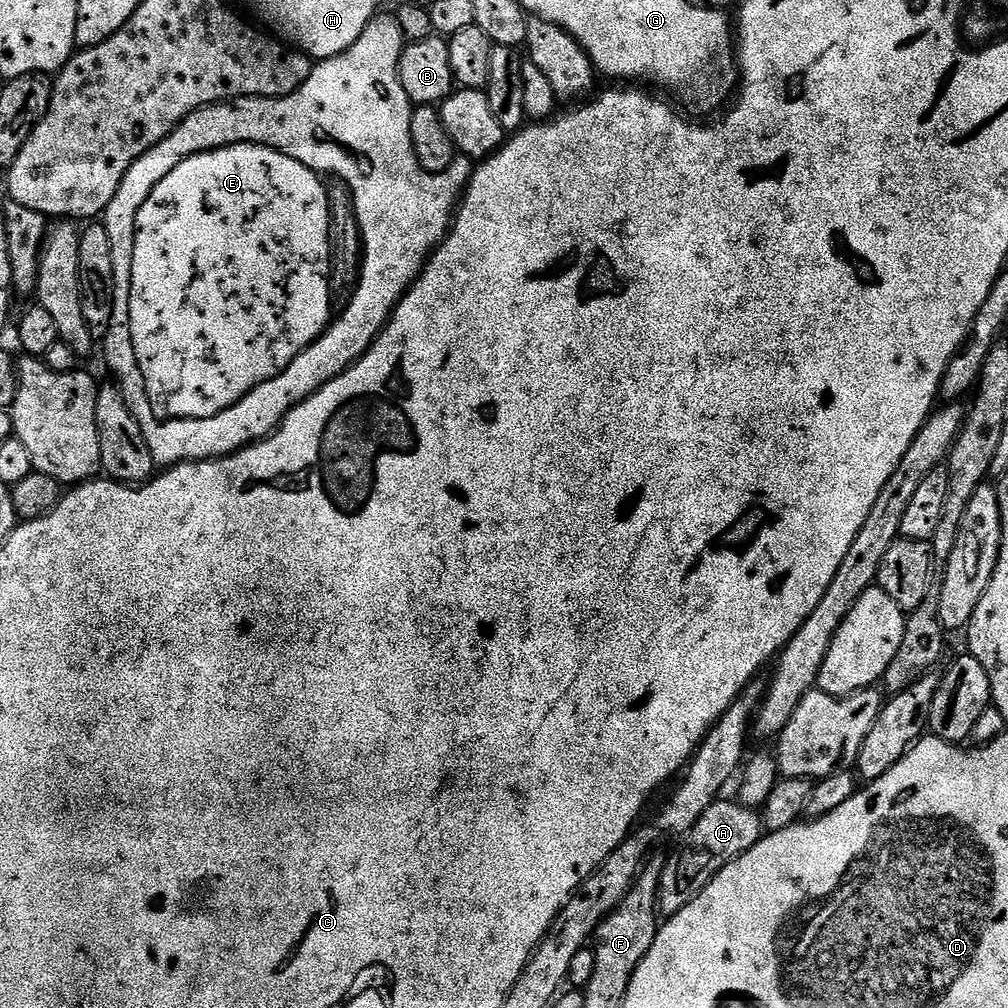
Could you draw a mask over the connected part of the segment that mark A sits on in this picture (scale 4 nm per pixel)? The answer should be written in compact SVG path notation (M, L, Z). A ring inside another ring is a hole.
M721 798L694 822L688 835L683 837L680 849L669 858L660 870L660 885L658 886L658 912L667 918L678 914L682 906L694 902L698 894L731 860L737 860L743 852L750 850L760 841L764 832L764 821L761 813L755 808L744 808L738 802Z

